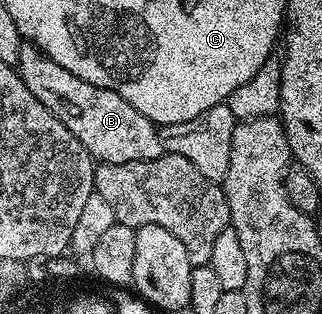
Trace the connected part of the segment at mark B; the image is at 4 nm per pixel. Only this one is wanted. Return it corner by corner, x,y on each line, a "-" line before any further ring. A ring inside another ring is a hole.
23,41
20,48
20,60
16,67
20,80
24,80
24,88
52,112
88,148
88,152
99,163
128,164
156,160
164,153
162,136
159,127
154,125
144,112
136,112
124,96
112,92
108,88
100,88
96,84
88,84
88,80
80,80
80,76
72,76
68,68
60,68
56,60
52,60
44,51
38,50
31,42

